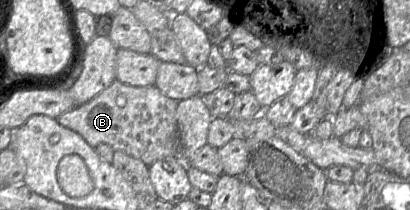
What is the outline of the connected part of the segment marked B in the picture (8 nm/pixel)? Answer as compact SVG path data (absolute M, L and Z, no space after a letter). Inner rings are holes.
M115 80L88 102L61 114L57 121L80 134L93 148L105 143L150 166L166 157L180 157L177 106L177 100L162 94L155 85L136 87Z

